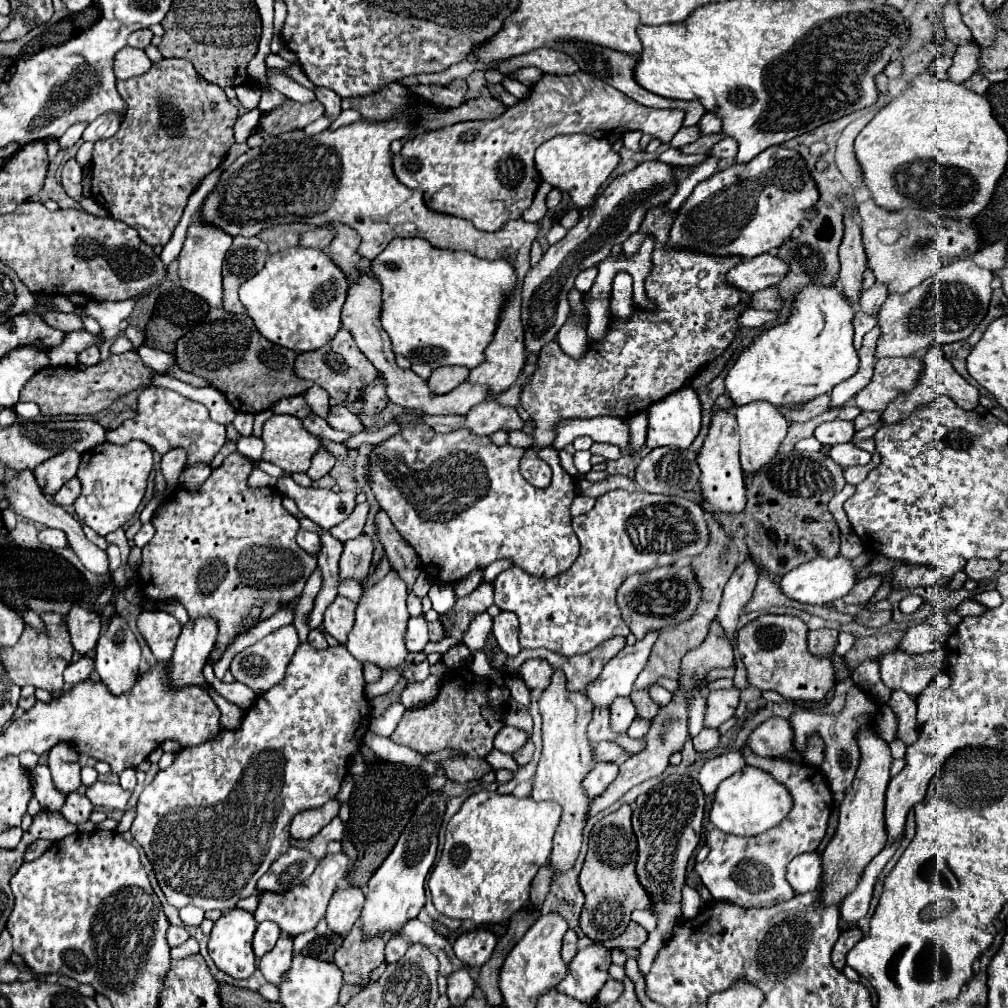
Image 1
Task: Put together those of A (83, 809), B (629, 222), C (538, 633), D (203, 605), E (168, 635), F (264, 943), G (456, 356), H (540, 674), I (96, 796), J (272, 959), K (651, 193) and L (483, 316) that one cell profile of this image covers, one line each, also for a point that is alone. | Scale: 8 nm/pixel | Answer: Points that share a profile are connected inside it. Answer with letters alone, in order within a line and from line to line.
A
B K
C
D
E
F
G L
H
I
J

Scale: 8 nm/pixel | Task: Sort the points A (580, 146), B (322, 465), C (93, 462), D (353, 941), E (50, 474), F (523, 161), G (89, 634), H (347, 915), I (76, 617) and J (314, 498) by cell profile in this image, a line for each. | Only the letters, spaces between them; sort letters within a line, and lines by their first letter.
A
B
C
D
E
F
G I
H
J

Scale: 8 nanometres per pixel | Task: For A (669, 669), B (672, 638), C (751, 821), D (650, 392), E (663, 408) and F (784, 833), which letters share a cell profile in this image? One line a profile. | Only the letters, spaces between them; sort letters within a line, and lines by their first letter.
A B
C
D
E
F

